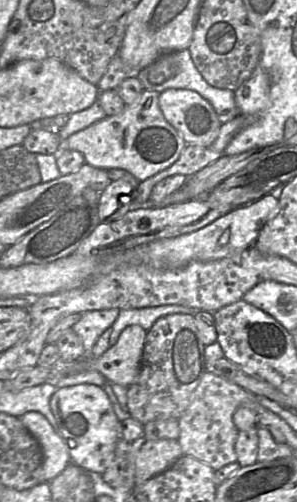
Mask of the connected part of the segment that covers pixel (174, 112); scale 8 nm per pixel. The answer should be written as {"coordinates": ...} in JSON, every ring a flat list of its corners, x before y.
{"coordinates":[[167,89,158,96,166,121,186,144,208,147,217,139,222,122,212,105,189,89]]}

